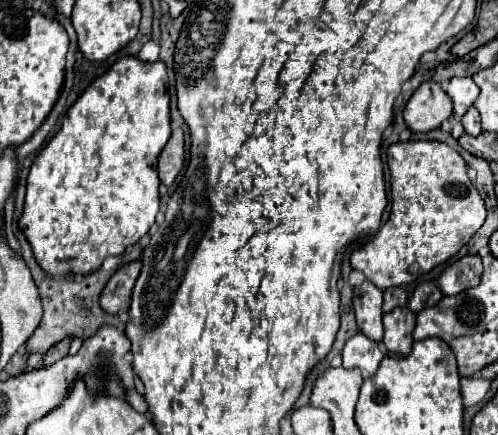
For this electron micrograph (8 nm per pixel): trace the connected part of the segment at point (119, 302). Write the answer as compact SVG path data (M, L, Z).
M131 261L115 271L115 275L109 279L101 293L101 307L107 313L127 313L131 303L131 291L135 285L135 279L141 271L141 261Z

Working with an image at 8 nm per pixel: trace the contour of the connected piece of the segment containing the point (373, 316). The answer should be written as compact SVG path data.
M363 281L359 287L353 289L353 309L355 309L359 331L373 341L383 339L381 303L383 303L383 293L373 283Z

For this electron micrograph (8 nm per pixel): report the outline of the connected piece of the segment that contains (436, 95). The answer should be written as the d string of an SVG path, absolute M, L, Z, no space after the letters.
M423 81L413 97L407 101L403 117L413 133L427 133L437 127L453 113L449 95L435 81Z

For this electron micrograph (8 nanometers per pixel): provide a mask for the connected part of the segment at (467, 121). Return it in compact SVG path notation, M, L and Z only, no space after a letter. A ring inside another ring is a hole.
M471 107L471 109L463 115L461 123L463 123L463 127L465 127L465 133L469 133L469 135L479 135L479 133L481 133L481 115L479 115L479 111L477 111L475 107Z

